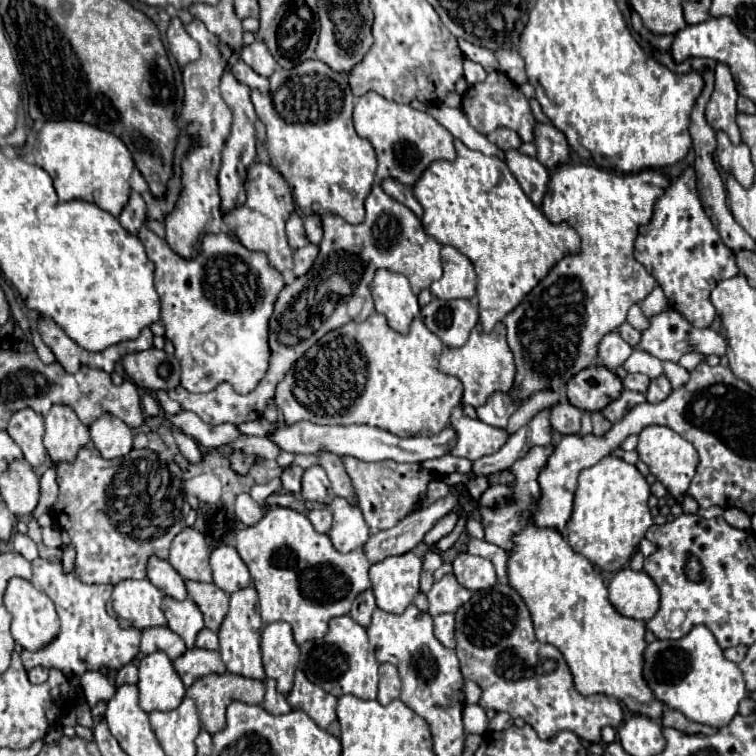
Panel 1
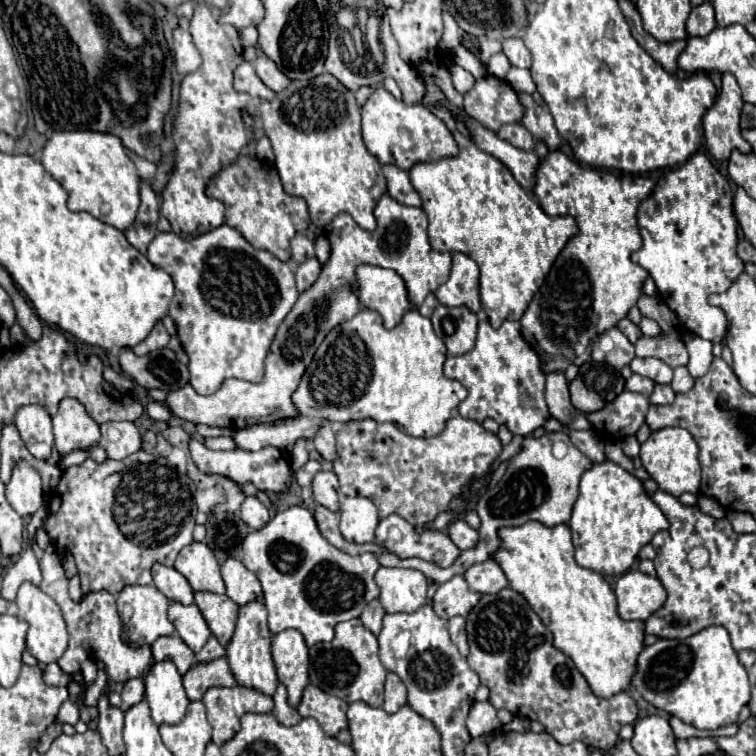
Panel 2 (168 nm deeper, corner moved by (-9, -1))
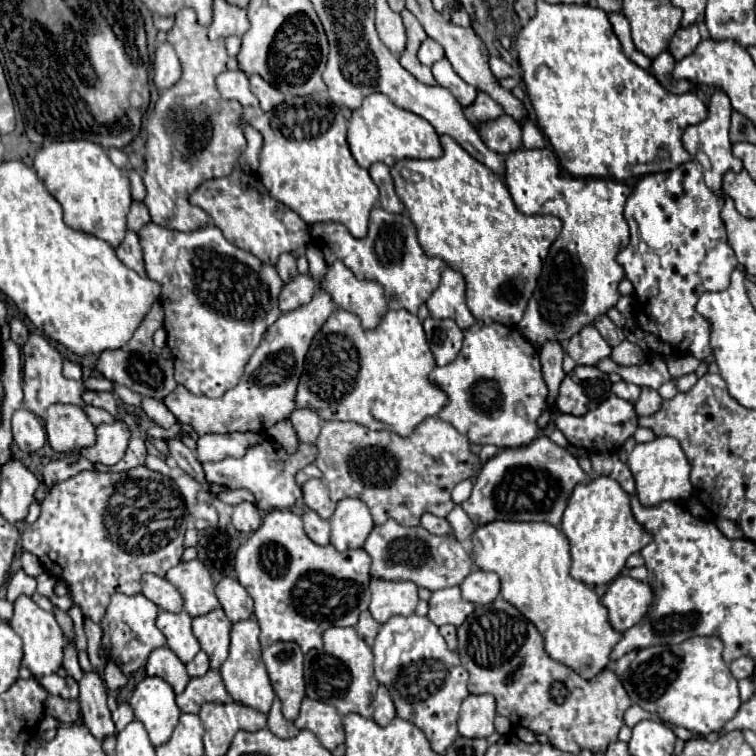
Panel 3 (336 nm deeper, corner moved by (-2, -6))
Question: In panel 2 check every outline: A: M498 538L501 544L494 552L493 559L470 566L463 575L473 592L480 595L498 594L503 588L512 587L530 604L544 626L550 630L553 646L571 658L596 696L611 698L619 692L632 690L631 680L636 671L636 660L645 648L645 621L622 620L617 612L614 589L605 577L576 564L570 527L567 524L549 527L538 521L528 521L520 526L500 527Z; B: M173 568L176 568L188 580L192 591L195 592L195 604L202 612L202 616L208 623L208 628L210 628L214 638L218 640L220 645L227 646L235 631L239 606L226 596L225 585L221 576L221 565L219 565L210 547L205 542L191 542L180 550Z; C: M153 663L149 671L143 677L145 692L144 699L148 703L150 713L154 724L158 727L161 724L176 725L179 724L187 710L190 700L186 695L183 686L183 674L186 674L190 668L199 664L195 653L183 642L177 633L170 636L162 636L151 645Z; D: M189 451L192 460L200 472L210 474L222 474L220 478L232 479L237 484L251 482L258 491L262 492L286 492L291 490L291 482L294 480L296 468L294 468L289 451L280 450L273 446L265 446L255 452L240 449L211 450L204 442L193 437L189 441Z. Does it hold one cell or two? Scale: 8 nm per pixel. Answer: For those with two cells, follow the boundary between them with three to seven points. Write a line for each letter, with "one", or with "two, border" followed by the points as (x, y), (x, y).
A: two, border (492, 559), (499, 565), (506, 576), (509, 586)
B: two, border (195, 592), (213, 591), (224, 593)
C: two, border (153, 663), (169, 659), (182, 675)
D: one

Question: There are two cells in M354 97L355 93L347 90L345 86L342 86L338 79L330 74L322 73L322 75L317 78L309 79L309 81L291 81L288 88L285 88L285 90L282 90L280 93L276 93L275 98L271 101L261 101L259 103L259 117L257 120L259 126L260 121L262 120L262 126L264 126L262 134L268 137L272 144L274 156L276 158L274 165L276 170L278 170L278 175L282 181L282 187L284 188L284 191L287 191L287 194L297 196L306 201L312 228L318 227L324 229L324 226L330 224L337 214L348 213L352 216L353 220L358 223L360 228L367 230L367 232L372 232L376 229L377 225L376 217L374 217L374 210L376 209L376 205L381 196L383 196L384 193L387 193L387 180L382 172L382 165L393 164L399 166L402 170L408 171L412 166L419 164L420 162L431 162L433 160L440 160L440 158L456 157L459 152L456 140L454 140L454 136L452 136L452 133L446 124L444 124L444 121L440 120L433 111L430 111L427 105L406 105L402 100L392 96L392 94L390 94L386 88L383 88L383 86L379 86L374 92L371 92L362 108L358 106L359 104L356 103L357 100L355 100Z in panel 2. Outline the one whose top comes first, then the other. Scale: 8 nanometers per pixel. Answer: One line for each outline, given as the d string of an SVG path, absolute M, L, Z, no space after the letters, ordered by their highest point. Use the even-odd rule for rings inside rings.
M322 73L322 75L317 78L309 79L309 81L291 81L288 88L285 88L285 90L282 90L280 93L276 93L275 98L271 101L261 101L259 103L259 117L257 120L259 126L260 121L262 120L262 126L264 126L262 134L268 137L272 144L274 156L276 158L274 165L276 170L278 170L278 175L282 181L282 187L284 188L284 191L287 191L287 194L297 196L306 201L312 228L318 227L324 229L324 226L330 224L337 214L348 213L352 216L353 220L358 223L360 228L367 230L367 232L372 232L376 229L377 220L376 217L374 217L374 210L376 209L376 205L381 196L383 196L384 193L387 193L387 180L382 172L382 165L380 165L377 158L374 158L374 156L368 152L368 149L364 145L361 131L361 108L358 106L359 104L356 103L357 100L355 100L354 97L355 93L347 90L345 86L342 86L338 79L330 74Z
M383 86L371 92L361 108L361 131L368 152L377 158L380 165L393 164L402 170L410 170L420 162L456 157L459 152L454 136L427 105L409 106L396 99Z

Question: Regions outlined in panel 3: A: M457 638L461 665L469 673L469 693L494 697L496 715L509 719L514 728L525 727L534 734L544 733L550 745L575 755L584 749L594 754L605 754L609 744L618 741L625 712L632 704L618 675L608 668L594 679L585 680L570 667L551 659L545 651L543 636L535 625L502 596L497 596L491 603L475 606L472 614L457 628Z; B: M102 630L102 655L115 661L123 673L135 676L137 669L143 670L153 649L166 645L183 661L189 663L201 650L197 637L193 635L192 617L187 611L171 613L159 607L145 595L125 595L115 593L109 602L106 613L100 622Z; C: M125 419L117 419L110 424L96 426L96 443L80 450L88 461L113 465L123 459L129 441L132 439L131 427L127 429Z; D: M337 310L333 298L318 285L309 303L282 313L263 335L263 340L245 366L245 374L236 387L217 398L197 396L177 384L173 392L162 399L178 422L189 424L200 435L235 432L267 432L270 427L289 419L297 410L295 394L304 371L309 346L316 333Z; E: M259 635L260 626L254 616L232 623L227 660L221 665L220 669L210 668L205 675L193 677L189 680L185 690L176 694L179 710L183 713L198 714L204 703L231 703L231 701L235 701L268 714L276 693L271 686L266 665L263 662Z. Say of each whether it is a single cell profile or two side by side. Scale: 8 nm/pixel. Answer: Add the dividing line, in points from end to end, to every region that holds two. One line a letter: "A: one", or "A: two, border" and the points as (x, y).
A: one
B: two, border (159, 610), (155, 623), (158, 630), (164, 636), (166, 643)
C: one
D: one
E: two, border (218, 669), (226, 691), (233, 700)

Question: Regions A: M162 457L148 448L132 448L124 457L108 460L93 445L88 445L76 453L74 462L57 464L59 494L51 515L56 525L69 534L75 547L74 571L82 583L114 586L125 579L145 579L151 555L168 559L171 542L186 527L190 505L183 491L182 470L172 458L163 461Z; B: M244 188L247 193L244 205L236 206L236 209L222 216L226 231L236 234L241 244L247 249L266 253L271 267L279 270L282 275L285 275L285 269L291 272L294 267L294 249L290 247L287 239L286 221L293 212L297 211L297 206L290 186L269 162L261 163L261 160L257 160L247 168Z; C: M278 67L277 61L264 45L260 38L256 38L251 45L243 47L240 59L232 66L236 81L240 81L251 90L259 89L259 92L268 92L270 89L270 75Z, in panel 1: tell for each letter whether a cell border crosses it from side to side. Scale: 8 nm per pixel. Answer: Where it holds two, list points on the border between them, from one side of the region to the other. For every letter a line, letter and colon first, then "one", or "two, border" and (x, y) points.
A: one
B: one
C: two, border (240, 59), (260, 75), (269, 78)

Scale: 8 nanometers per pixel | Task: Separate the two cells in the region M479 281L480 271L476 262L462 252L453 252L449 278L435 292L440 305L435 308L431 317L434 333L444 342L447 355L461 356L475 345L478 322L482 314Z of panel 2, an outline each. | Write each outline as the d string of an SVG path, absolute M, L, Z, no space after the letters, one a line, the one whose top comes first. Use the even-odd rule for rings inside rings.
M453 252L449 278L436 290L435 296L442 306L466 306L480 316L479 281L480 271L476 262L462 252Z
M439 305L432 313L434 333L447 348L447 355L461 356L472 350L480 316L466 306Z

